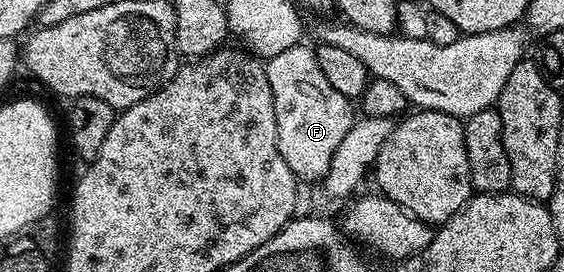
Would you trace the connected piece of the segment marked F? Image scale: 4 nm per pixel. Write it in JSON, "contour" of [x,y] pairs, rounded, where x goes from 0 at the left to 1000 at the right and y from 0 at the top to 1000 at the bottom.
{"contour":[[[525,169],[472,224],[473,283],[484,346],[491,522],[498,581],[512,596],[512,625],[532,665],[571,665],[590,592],[590,566],[626,452],[624,371],[598,346],[569,272],[562,213],[548,173]]]}

